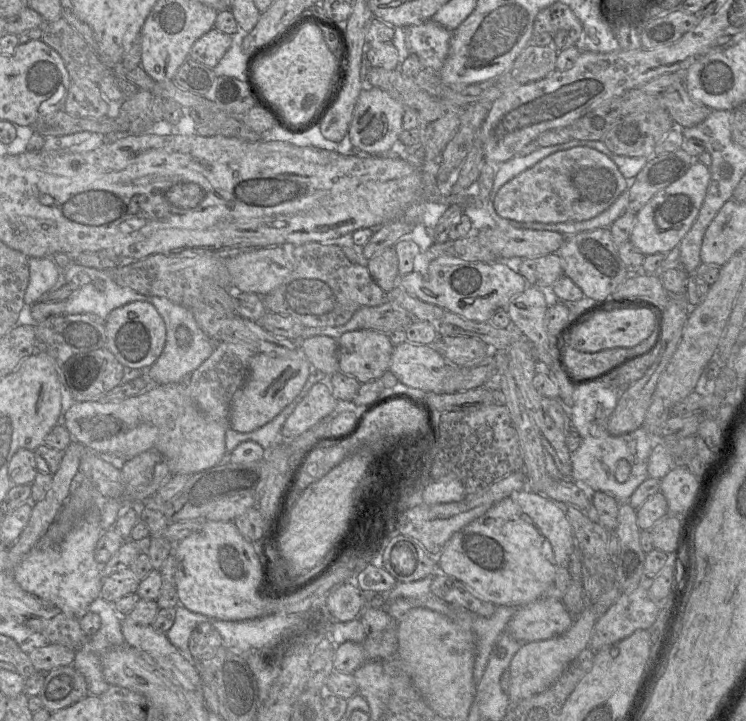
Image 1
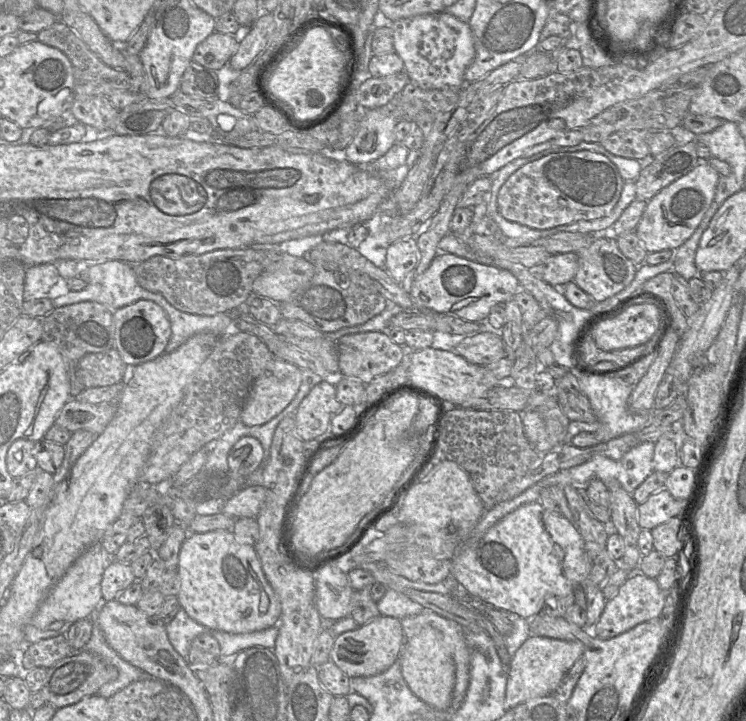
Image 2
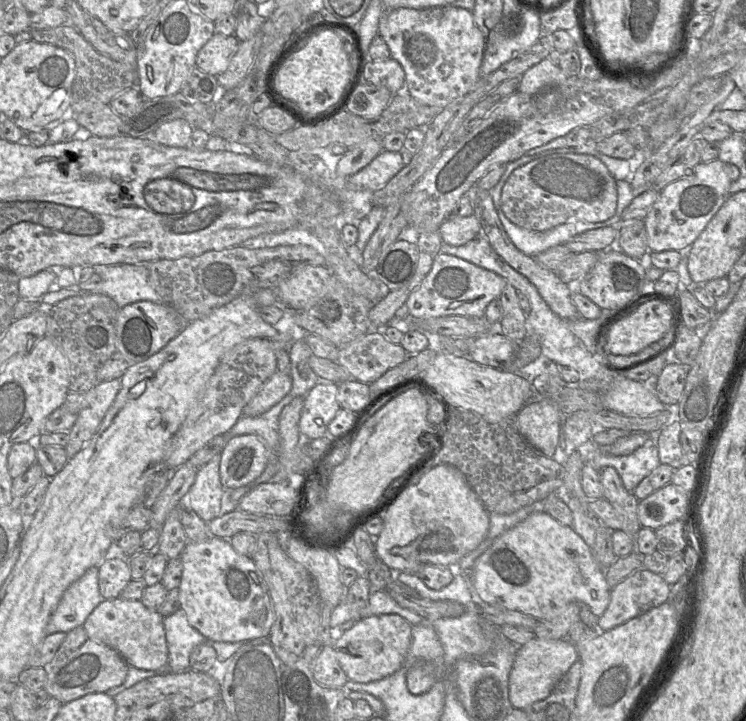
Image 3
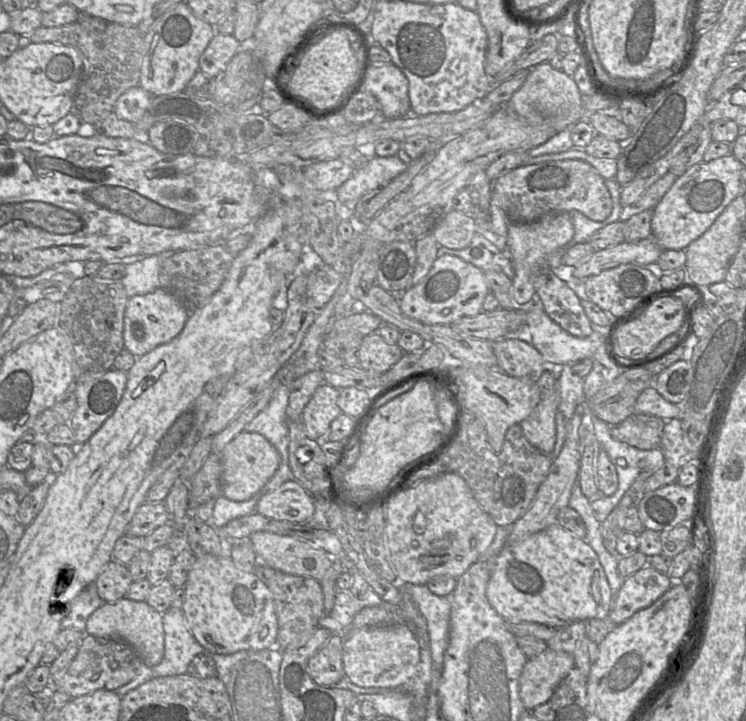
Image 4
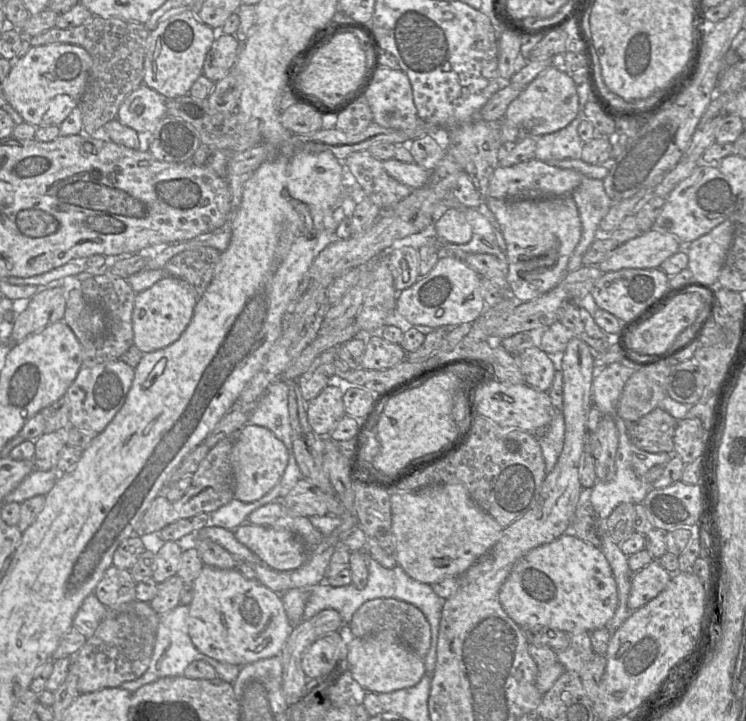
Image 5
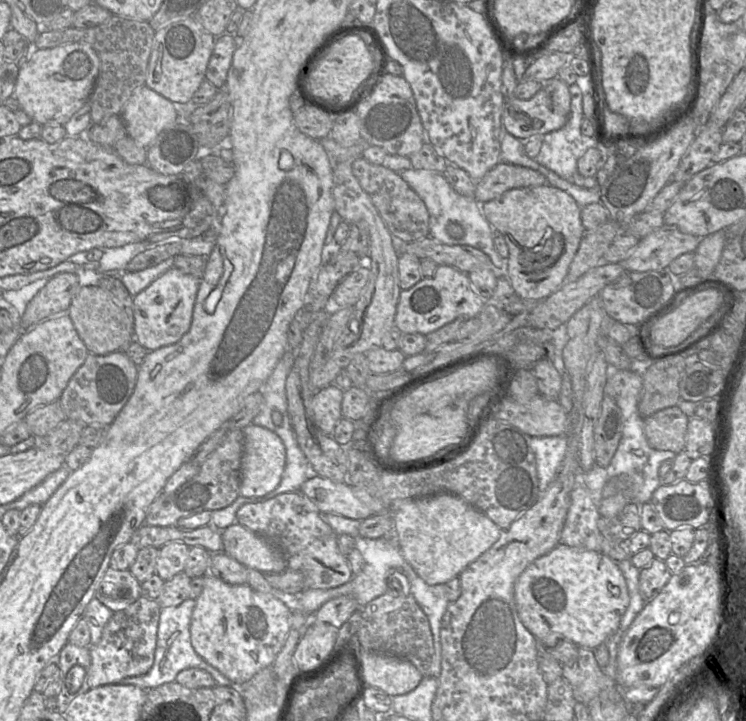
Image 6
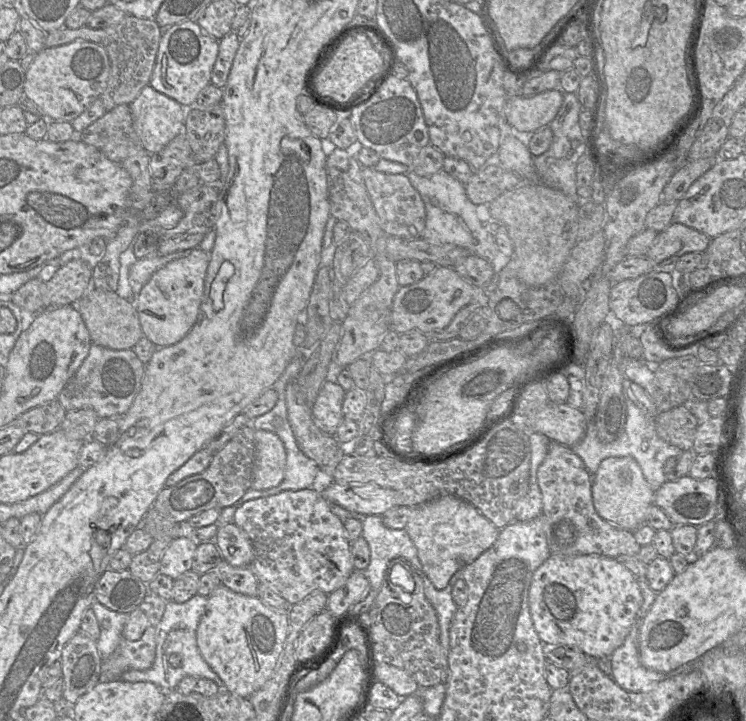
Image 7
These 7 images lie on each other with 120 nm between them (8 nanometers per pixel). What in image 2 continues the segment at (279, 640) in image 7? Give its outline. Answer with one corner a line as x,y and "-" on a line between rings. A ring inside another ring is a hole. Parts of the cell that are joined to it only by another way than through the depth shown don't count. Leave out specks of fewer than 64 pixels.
226,530
188,532
180,549
177,572
180,579
178,601
197,623
232,634
278,625
281,603
266,579
255,548
239,544
233,533

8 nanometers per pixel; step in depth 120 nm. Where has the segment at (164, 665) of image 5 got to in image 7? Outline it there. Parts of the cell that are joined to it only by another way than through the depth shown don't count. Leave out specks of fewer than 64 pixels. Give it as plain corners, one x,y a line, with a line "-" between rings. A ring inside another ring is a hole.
196,594
183,603
172,600
166,602
163,616
157,626
156,653
152,666
147,670
128,670
119,679
125,682
150,682
163,691
171,691
176,689
184,677
193,676
211,680
223,689
223,681
205,662
196,641
196,630
207,601
207,597

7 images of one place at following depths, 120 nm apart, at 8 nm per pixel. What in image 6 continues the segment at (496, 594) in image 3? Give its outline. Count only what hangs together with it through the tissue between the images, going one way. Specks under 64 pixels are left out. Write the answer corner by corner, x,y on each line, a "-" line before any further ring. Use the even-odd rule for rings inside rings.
560,543
525,569
515,583
514,592
520,620
536,639
560,633
578,647
588,649
605,643
617,631
630,602
625,577
614,560
601,552

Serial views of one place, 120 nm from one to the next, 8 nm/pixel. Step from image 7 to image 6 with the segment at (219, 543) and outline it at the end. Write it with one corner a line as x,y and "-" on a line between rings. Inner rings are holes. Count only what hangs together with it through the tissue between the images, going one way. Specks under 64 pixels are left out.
234,523
221,531
223,553
246,568
262,573
281,573
287,568
282,553
265,539

